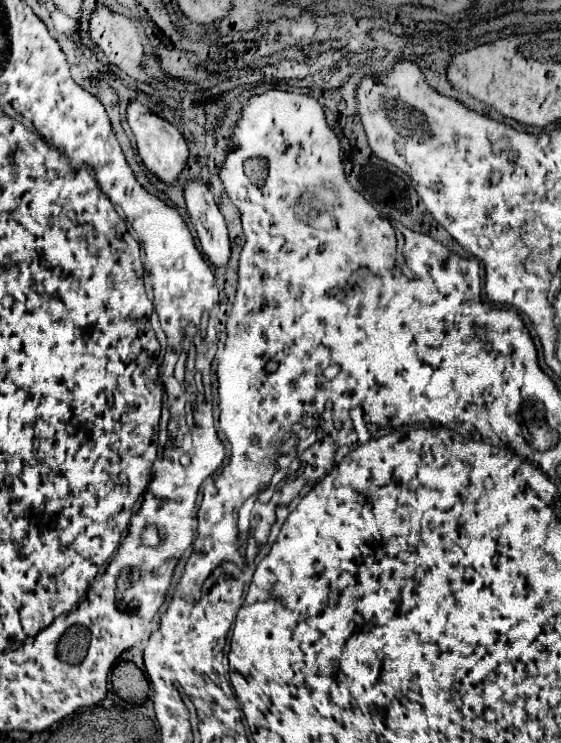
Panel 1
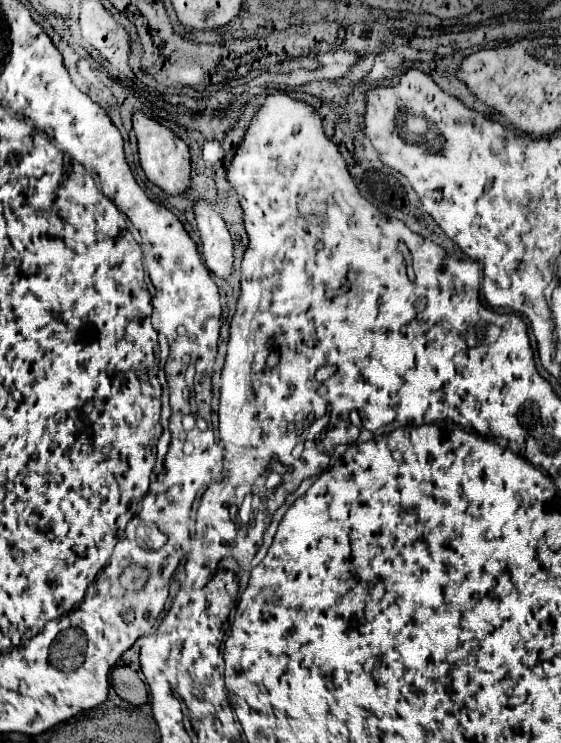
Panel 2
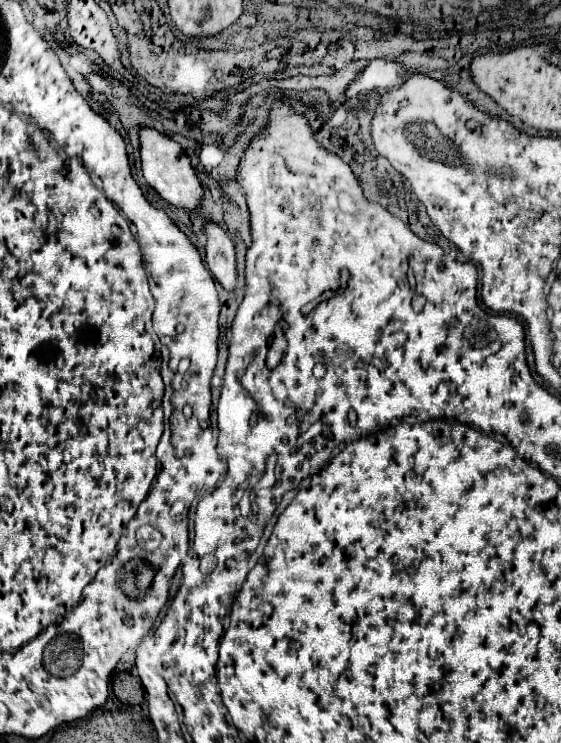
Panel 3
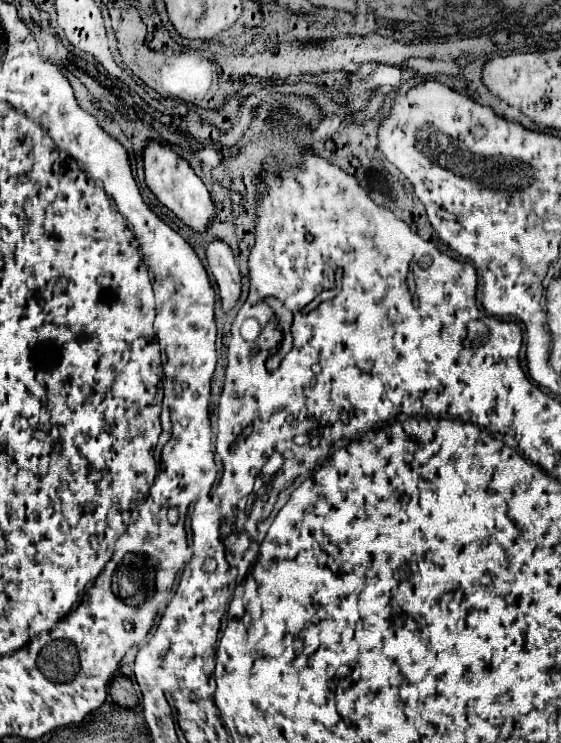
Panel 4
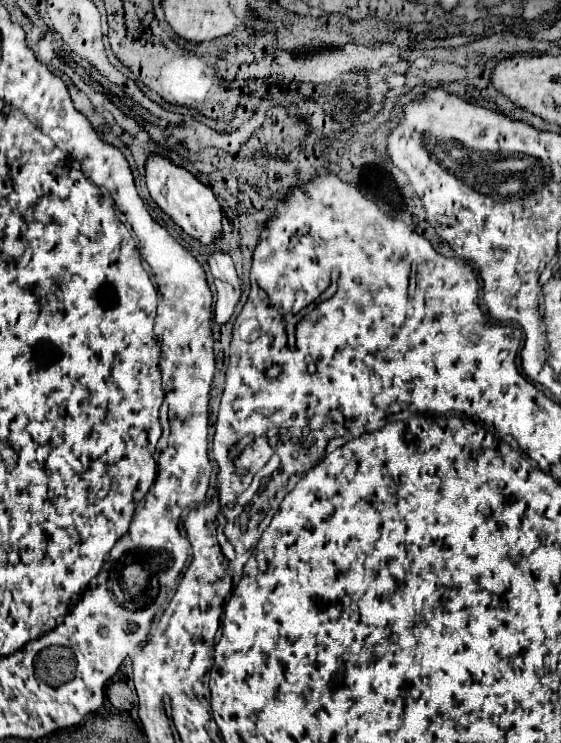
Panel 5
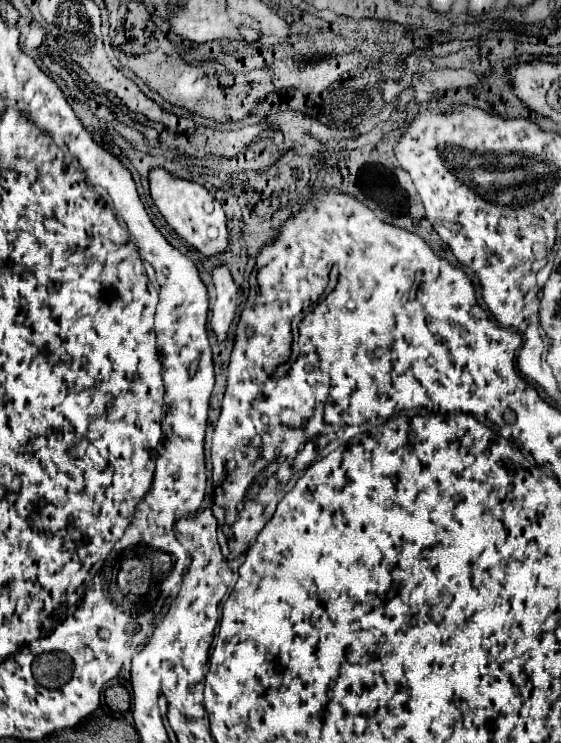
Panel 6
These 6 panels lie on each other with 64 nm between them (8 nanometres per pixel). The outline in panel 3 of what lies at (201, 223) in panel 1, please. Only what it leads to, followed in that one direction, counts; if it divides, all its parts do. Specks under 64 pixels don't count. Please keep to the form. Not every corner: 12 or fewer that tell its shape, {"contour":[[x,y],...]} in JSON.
{"contour":[[206,224],[206,266],[224,290],[236,290],[230,234]]}

